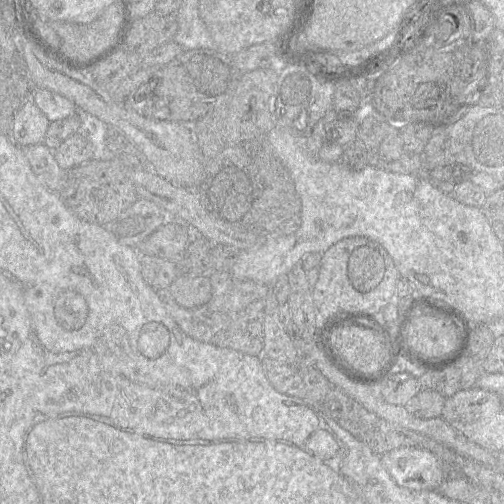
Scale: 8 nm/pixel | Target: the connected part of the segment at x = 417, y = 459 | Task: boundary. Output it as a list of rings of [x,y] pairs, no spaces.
[[[401,447],[380,457],[392,479],[414,491],[438,490],[447,476],[440,458],[423,448]]]

